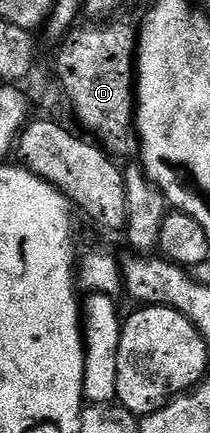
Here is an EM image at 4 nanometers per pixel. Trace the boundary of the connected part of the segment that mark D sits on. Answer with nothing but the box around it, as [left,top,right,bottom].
[56,17,139,160]

